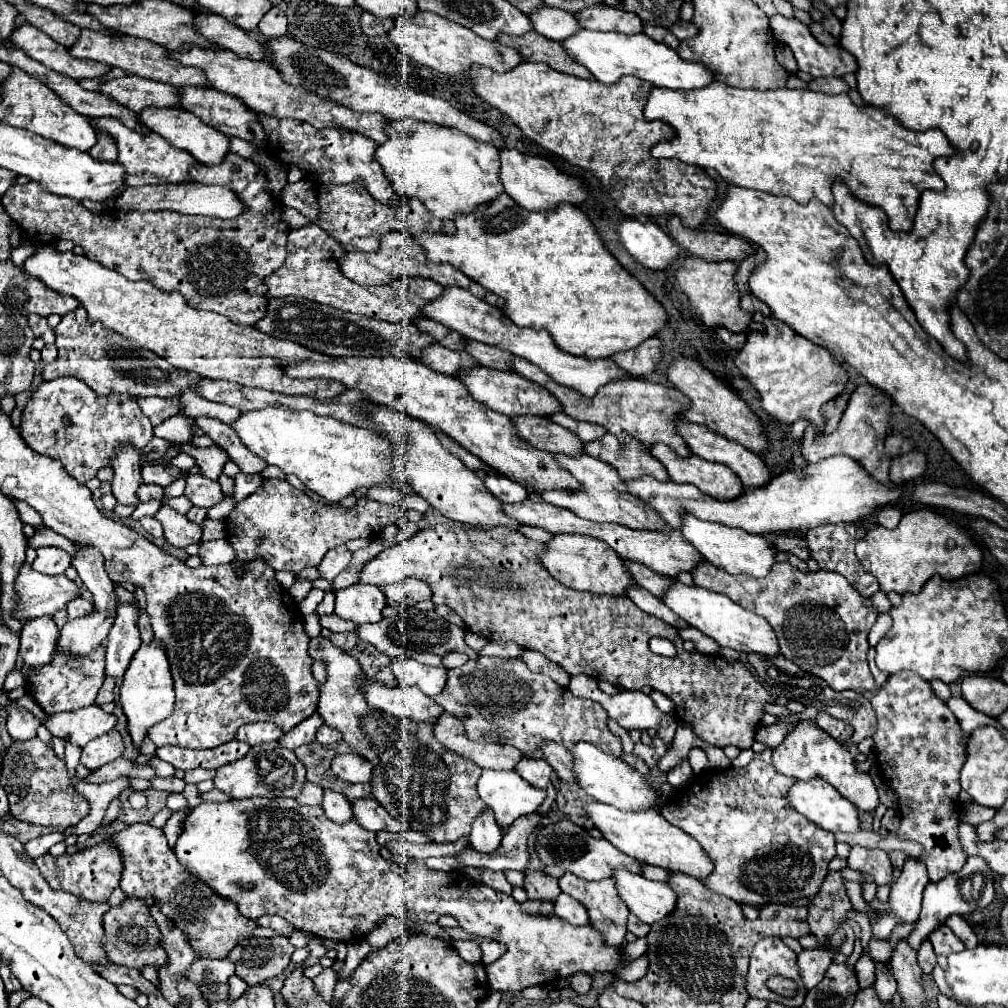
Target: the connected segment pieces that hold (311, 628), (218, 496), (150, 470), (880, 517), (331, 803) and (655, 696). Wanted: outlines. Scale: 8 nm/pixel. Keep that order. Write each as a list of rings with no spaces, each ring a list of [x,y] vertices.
[[[317,614],[305,616],[303,619],[306,633],[310,638],[318,637],[320,635],[322,626],[319,622],[319,616]]]
[[[187,475],[185,497],[197,507],[209,509],[223,499],[223,491],[217,481],[211,481],[203,475]]]
[[[145,465],[141,469],[141,477],[145,483],[155,483],[161,487],[171,485],[175,479],[181,477],[181,469],[173,467],[173,465]]]
[[[883,507],[879,513],[877,513],[877,521],[879,525],[887,527],[887,529],[895,529],[901,521],[901,511],[895,509],[895,507]]]
[[[323,789],[323,803],[321,805],[323,805],[323,809],[331,821],[345,823],[353,817],[351,803],[341,793],[335,793],[331,789]]]
[[[651,691],[649,695],[651,695],[653,703],[655,703],[661,711],[673,711],[673,701],[671,701],[667,695],[663,695],[663,693],[659,693],[659,691]]]

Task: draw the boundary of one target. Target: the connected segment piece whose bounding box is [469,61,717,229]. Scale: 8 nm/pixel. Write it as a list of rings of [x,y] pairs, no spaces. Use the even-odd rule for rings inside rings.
[[[529,61],[507,73],[473,65],[469,75],[477,95],[507,113],[529,139],[569,163],[593,171],[627,217],[677,215],[691,229],[707,223],[709,205],[717,197],[715,181],[701,167],[649,155],[653,145],[675,137],[667,123],[645,121],[643,117],[653,83],[627,75],[613,85],[603,85]]]

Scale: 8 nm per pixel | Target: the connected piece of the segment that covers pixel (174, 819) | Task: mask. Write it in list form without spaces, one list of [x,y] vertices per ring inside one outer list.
[[[173,813],[173,815],[171,815],[171,819],[169,819],[169,821],[165,823],[165,827],[163,827],[165,839],[167,839],[167,843],[169,843],[169,847],[171,847],[171,849],[173,849],[173,847],[175,847],[175,843],[177,843],[177,835],[181,833],[183,819],[185,819],[185,815],[183,815],[183,813]]]

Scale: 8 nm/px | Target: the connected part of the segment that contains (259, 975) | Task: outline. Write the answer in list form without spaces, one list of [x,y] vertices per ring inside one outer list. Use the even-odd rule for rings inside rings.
[[[267,937],[267,939],[243,939],[229,959],[237,967],[237,975],[249,985],[265,983],[271,977],[281,975],[291,963],[295,947],[287,937]]]

